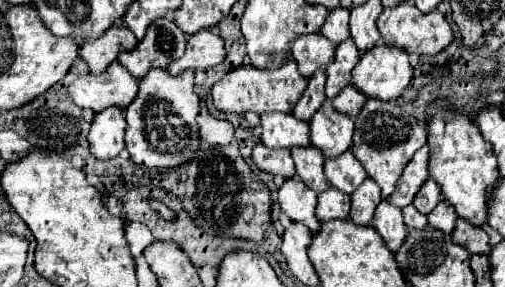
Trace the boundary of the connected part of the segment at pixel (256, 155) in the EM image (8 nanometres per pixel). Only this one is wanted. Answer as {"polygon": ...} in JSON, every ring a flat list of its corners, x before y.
{"polygon":[[258,142,252,150,252,160,260,170,266,170,270,174,278,174,282,178,294,176,294,162,290,156,290,150,270,150]]}

